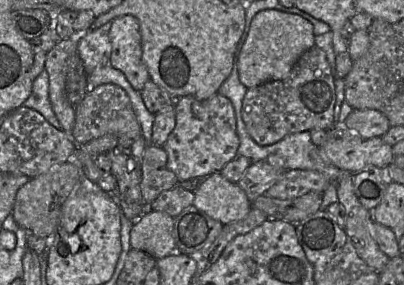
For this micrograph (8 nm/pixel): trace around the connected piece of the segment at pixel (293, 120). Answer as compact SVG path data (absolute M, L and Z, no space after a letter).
M314 45L300 56L287 78L248 88L242 104L248 133L257 144L270 145L292 133L330 130L335 126L335 78L325 51Z

